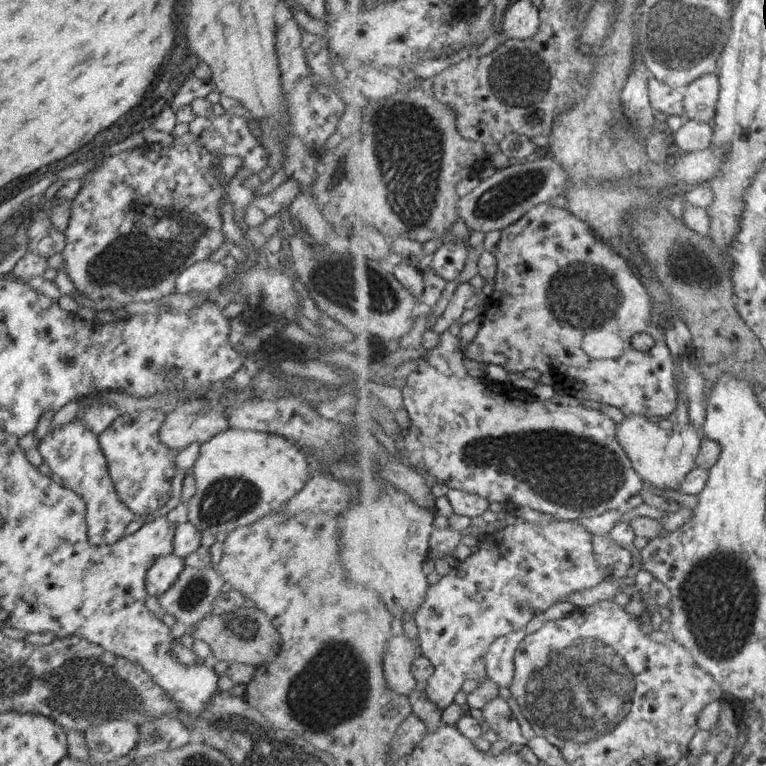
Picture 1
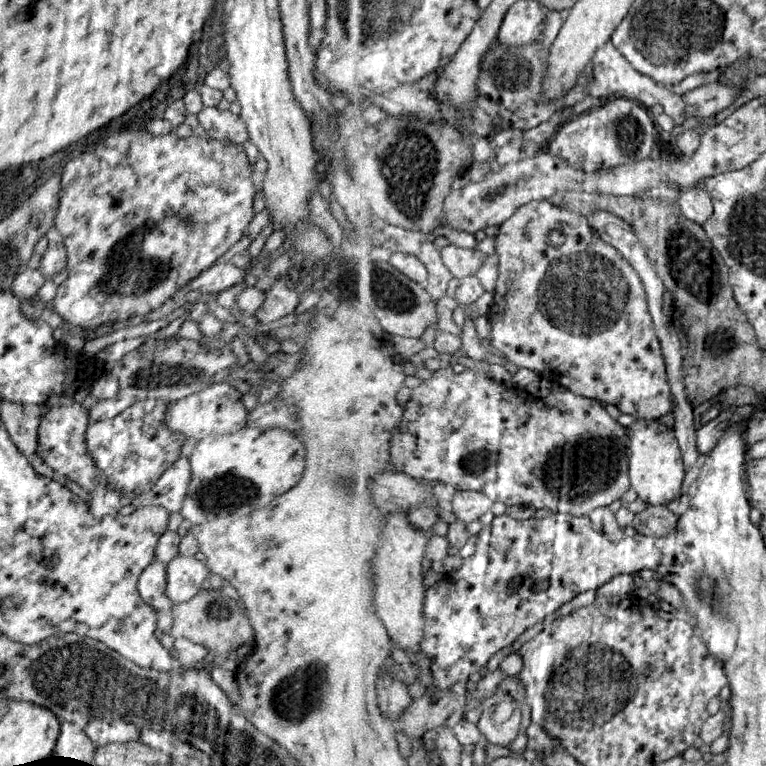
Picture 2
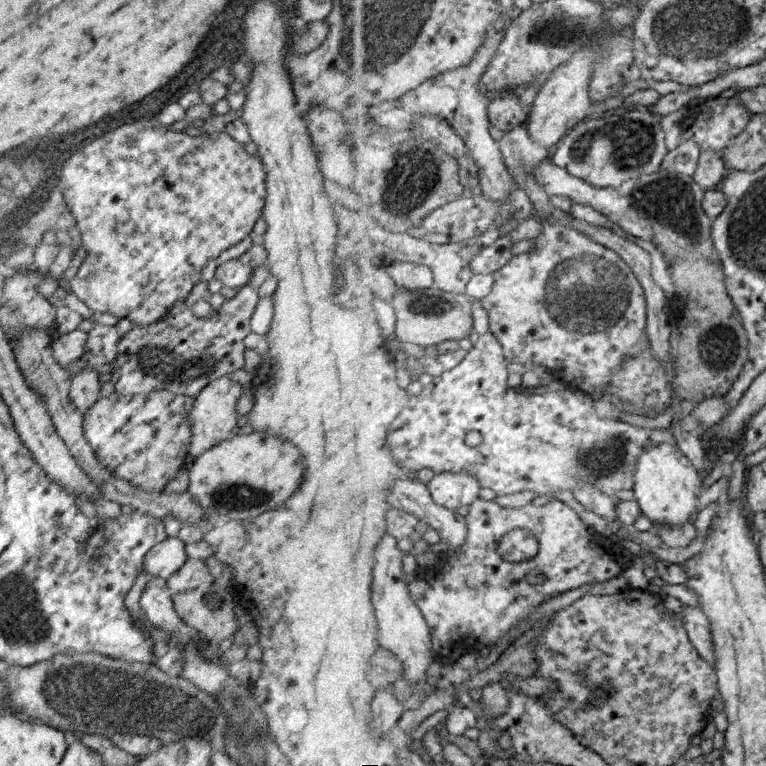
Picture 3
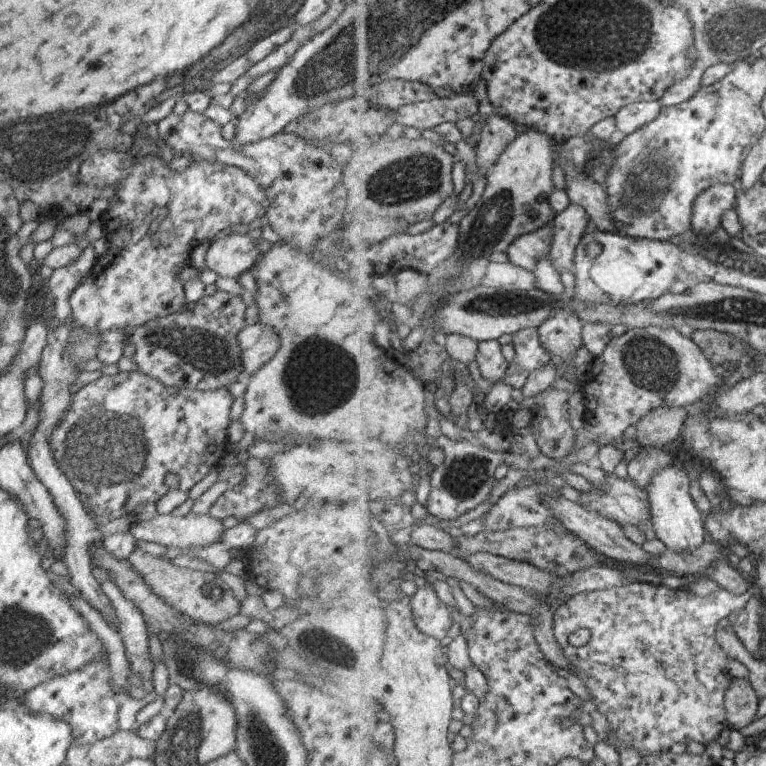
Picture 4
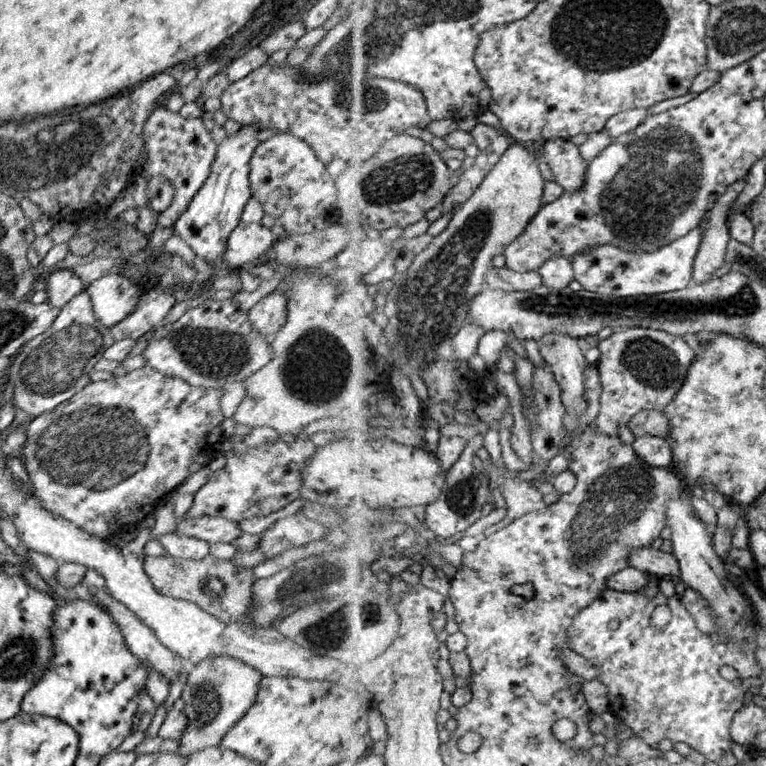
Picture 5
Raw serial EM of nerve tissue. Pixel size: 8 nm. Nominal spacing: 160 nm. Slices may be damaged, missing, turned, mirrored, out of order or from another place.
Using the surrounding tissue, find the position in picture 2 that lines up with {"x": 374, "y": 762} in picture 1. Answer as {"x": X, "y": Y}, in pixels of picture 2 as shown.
{"x": 361, "y": 765}

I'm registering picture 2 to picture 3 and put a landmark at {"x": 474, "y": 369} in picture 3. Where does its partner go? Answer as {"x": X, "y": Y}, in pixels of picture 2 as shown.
{"x": 478, "y": 373}

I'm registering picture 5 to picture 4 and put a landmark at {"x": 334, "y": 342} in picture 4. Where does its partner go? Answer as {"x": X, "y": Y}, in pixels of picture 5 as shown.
{"x": 330, "y": 334}

